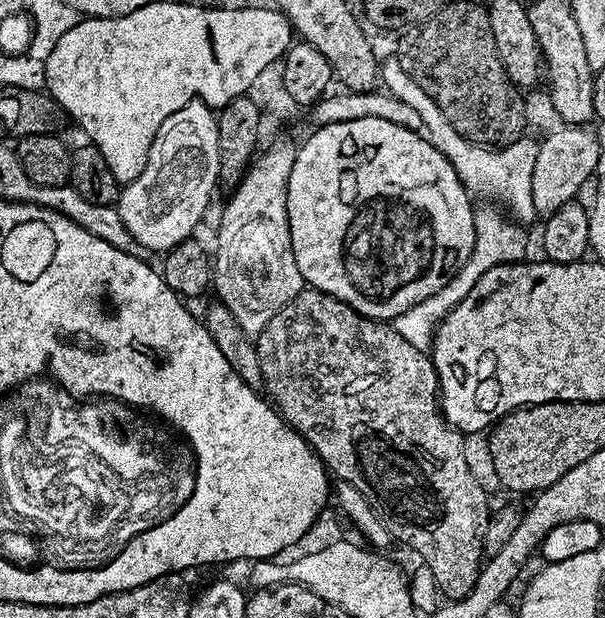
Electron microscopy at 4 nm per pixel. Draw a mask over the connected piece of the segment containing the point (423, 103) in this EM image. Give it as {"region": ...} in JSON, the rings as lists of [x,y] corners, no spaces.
{"region":[[[394,52],[388,53],[385,59],[383,57],[380,65],[379,77],[383,89],[389,95],[413,107],[422,128],[424,124],[423,131],[426,139],[454,166],[455,173],[458,174],[465,188],[475,195],[498,198],[501,205],[506,204],[510,208],[509,213],[521,225],[528,226],[528,223],[537,219],[533,202],[533,176],[540,143],[536,138],[533,139],[530,134],[525,134],[501,149],[472,143],[462,138],[454,126],[450,125],[446,114],[426,94],[422,86],[407,74]]]}

